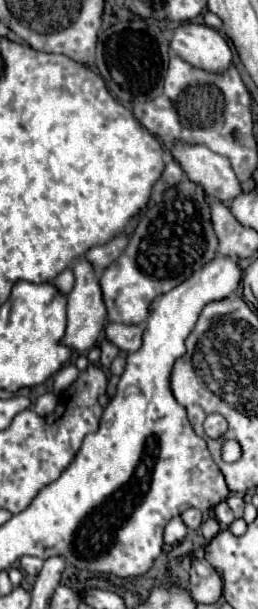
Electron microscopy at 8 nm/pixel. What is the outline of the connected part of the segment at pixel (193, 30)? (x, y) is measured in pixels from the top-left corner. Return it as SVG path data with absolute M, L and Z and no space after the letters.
M181 24L173 32L173 42L169 42L169 46L179 58L207 72L221 72L231 66L233 54L227 40L205 24Z

